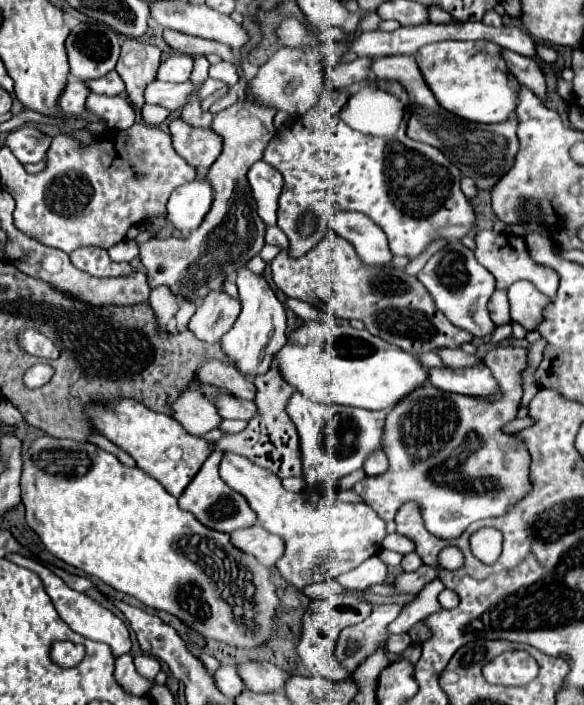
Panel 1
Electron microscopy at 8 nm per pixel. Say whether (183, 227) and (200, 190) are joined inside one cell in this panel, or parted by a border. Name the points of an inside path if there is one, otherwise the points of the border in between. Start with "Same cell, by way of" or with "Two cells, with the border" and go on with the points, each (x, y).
Same cell, by way of (183, 202)

